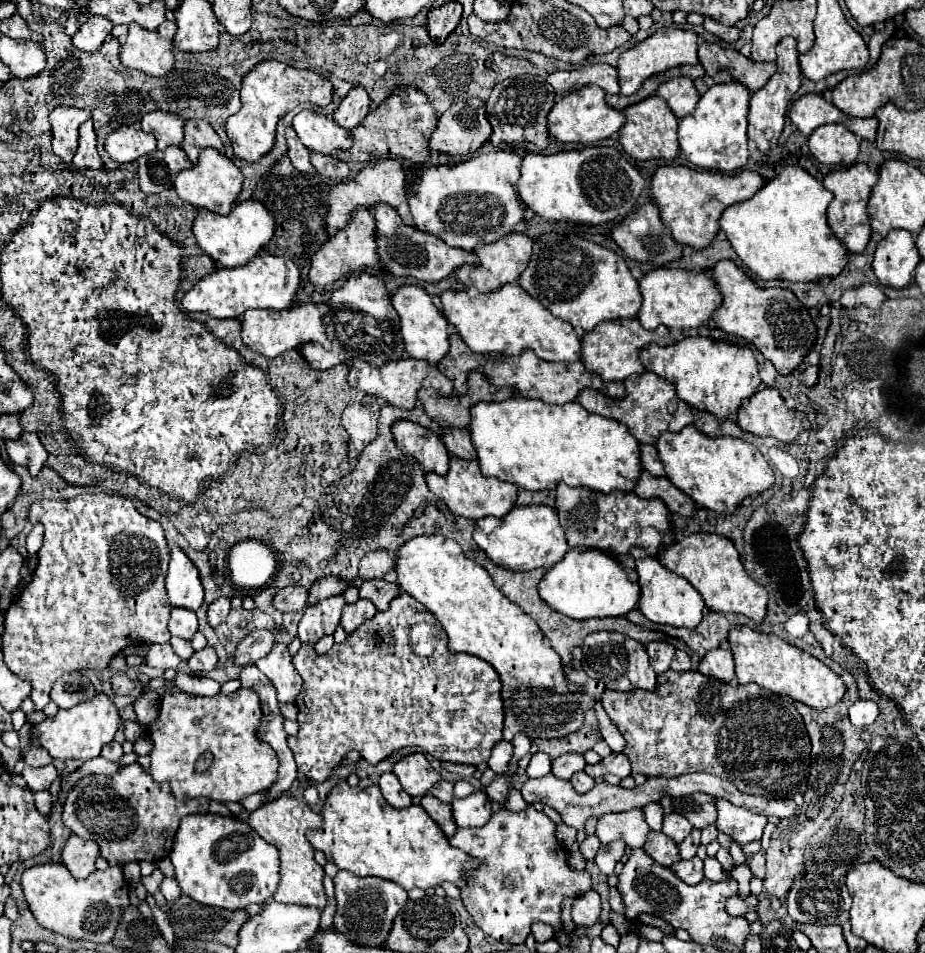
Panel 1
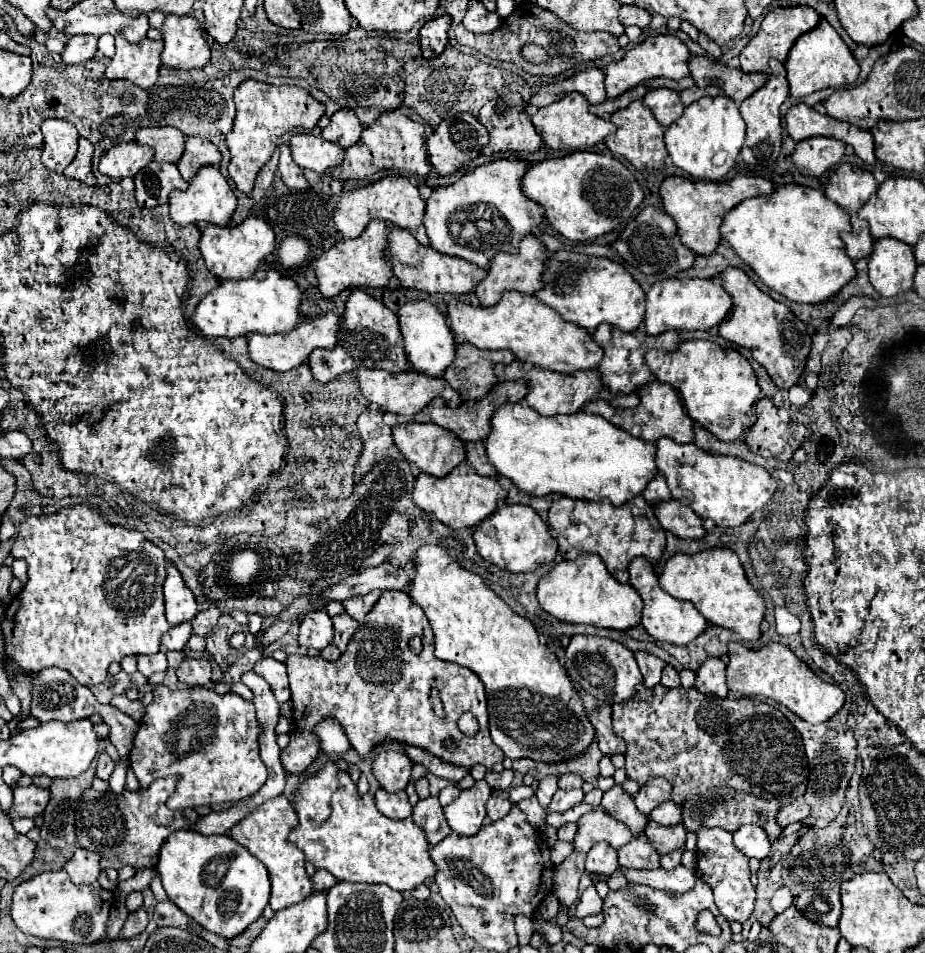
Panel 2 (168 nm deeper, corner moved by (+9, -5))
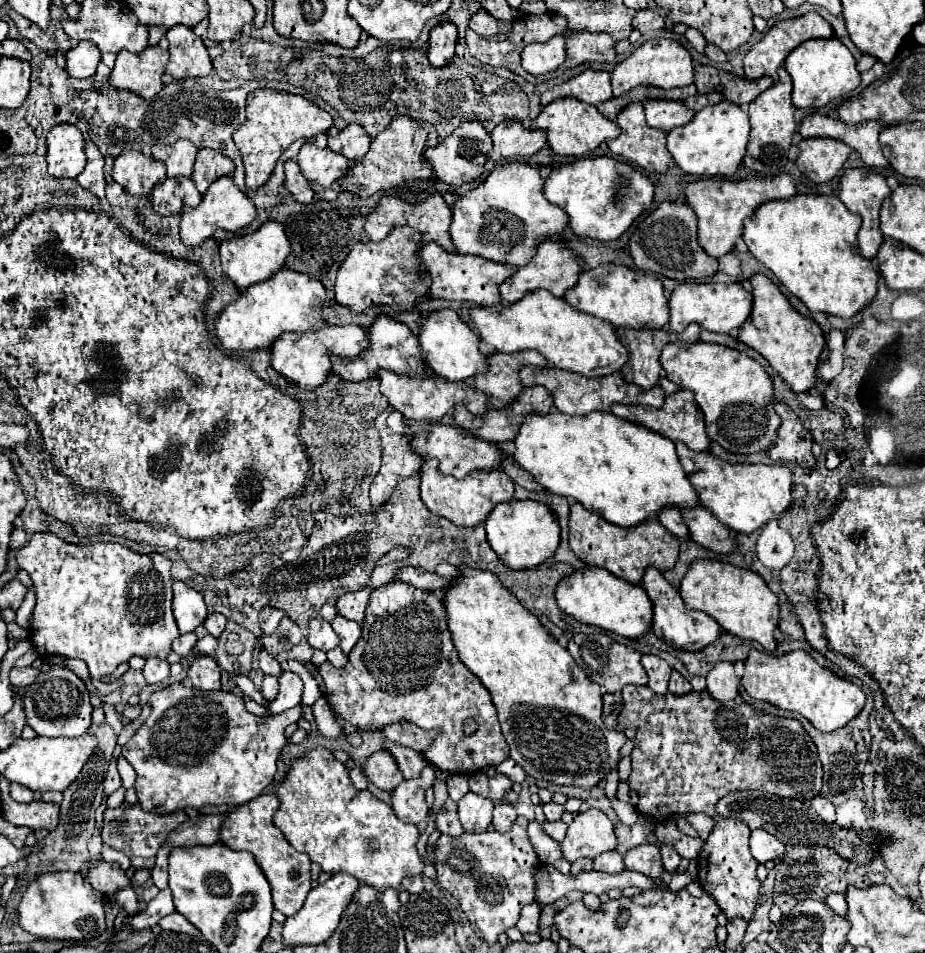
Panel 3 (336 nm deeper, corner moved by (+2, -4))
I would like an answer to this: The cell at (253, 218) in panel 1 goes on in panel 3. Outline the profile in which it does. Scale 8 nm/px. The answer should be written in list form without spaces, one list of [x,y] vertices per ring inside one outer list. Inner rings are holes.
[[[266,221],[258,231],[246,235],[246,237],[232,237],[226,241],[220,241],[222,271],[234,281],[234,285],[240,291],[244,291],[244,287],[248,287],[252,283],[270,279],[284,265],[288,253],[290,253],[290,241],[284,233],[284,227],[276,221]]]

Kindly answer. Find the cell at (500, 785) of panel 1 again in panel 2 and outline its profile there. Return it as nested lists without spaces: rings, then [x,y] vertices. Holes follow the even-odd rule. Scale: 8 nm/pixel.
[[[491,794],[489,802],[487,802],[487,816],[489,816],[493,822],[499,820],[499,818],[503,818],[509,810],[511,810],[511,802],[509,802],[505,796]]]

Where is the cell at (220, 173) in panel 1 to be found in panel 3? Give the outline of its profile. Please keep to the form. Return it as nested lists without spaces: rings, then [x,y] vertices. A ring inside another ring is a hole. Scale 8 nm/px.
[[[220,177],[220,179],[216,179],[216,183],[212,183],[212,187],[208,187],[208,191],[202,197],[198,207],[190,207],[190,205],[182,207],[180,239],[184,245],[194,247],[194,245],[200,245],[204,239],[212,237],[216,229],[224,229],[224,231],[234,233],[242,227],[248,227],[254,221],[254,217],[256,217],[254,203],[234,185],[232,177]]]

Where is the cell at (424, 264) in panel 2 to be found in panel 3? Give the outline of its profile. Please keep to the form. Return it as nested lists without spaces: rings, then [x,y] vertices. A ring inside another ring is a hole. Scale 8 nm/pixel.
[[[424,243],[418,251],[418,257],[424,265],[424,269],[430,273],[432,285],[430,285],[430,297],[440,297],[448,301],[468,301],[474,305],[496,305],[500,303],[498,287],[504,279],[508,279],[516,267],[508,267],[502,263],[494,263],[488,259],[480,259],[474,255],[458,255],[458,253],[448,253],[436,243]]]

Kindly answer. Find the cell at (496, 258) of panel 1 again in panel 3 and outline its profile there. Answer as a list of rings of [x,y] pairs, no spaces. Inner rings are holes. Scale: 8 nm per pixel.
[[[546,239],[544,243],[538,245],[534,259],[530,263],[526,263],[524,267],[518,267],[518,271],[500,285],[502,303],[508,303],[508,305],[516,303],[516,299],[522,299],[528,291],[534,291],[534,289],[546,289],[552,295],[562,297],[562,293],[566,289],[572,289],[576,285],[576,275],[578,273],[580,273],[578,257],[570,249],[566,249],[562,243]]]

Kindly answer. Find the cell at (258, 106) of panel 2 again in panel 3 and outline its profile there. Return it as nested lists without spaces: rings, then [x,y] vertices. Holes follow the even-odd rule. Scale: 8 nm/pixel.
[[[256,89],[248,95],[246,101],[246,121],[236,131],[234,143],[244,159],[246,169],[246,187],[256,191],[272,175],[278,157],[296,141],[296,139],[314,139],[318,133],[324,133],[332,127],[332,117],[328,111],[320,109],[316,103],[302,95],[276,91],[276,89]]]

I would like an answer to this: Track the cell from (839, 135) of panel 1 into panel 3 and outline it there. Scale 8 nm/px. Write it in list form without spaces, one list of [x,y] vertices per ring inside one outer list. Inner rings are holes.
[[[804,139],[796,165],[810,181],[824,183],[842,169],[850,151],[846,143],[836,139]]]

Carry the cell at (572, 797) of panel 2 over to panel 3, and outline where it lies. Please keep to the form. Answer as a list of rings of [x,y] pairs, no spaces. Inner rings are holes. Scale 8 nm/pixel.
[[[550,801],[550,803],[546,803],[542,807],[542,811],[544,811],[544,815],[546,815],[548,821],[558,821],[562,817],[562,813],[564,813],[564,805],[558,805],[558,803]]]

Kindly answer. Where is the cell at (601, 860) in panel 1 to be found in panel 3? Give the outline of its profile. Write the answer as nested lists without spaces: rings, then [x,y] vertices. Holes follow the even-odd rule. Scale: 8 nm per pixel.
[[[606,851],[594,859],[594,869],[606,873],[618,873],[624,869],[624,859],[618,851]]]

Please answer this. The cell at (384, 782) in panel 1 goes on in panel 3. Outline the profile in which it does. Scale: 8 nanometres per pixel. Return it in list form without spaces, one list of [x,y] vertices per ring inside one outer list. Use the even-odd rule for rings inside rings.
[[[426,767],[420,779],[406,779],[392,791],[392,809],[398,819],[406,823],[420,823],[426,813],[428,805],[424,801],[424,791],[434,785],[434,769]]]

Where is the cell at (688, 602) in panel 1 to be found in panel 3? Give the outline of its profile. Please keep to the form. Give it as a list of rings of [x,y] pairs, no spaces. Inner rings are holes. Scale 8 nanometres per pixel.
[[[648,567],[642,579],[642,587],[646,589],[652,605],[654,605],[654,621],[652,621],[652,631],[658,639],[674,645],[676,649],[684,649],[684,651],[700,651],[706,645],[714,643],[718,639],[718,635],[722,633],[720,625],[710,617],[704,615],[696,609],[688,609],[684,605],[684,601],[680,599],[678,589],[674,589],[662,575],[660,569],[656,567]]]

